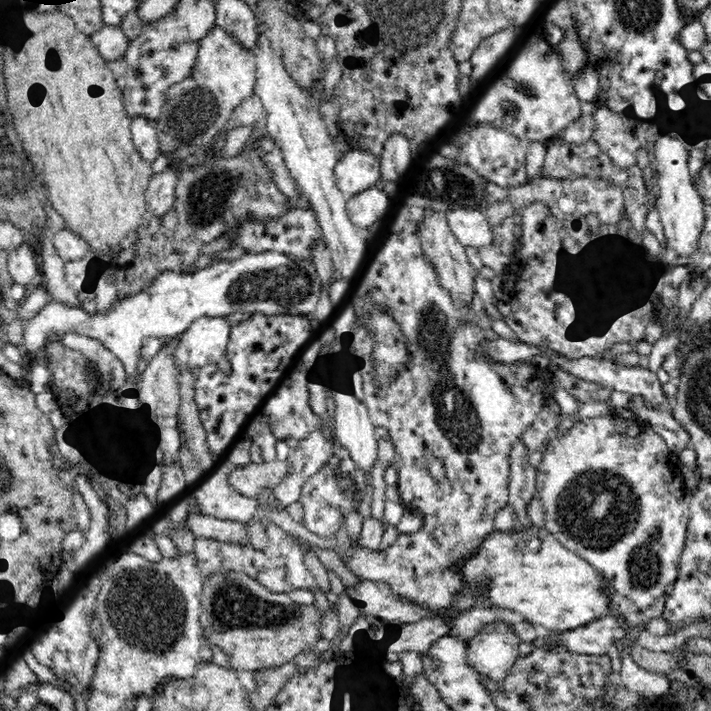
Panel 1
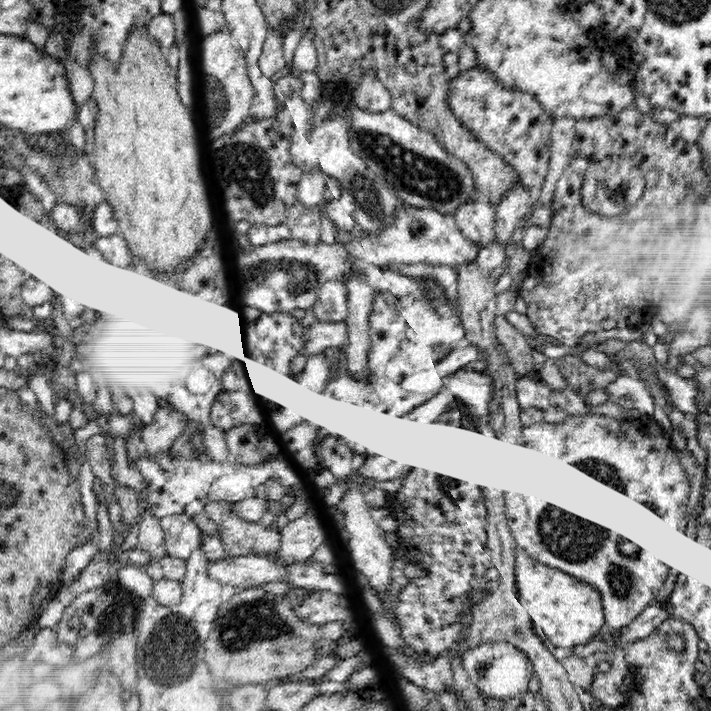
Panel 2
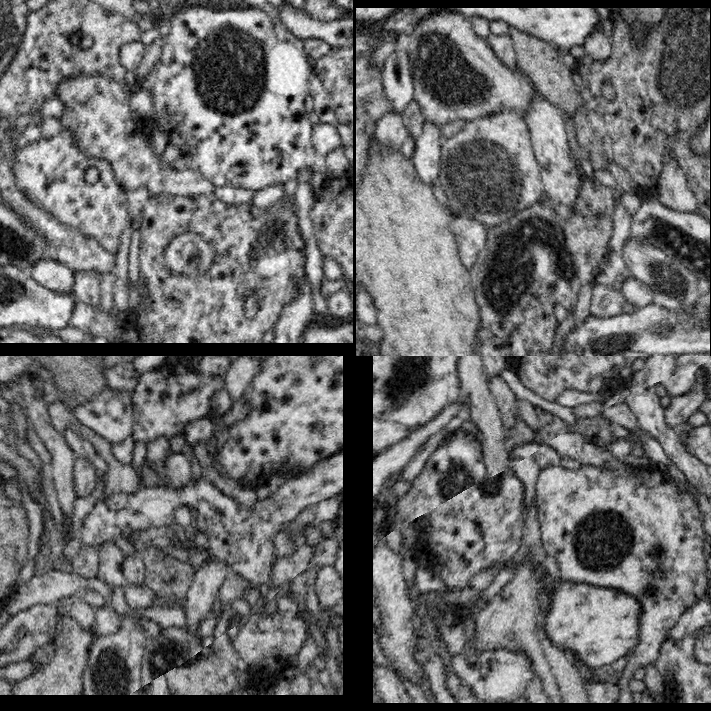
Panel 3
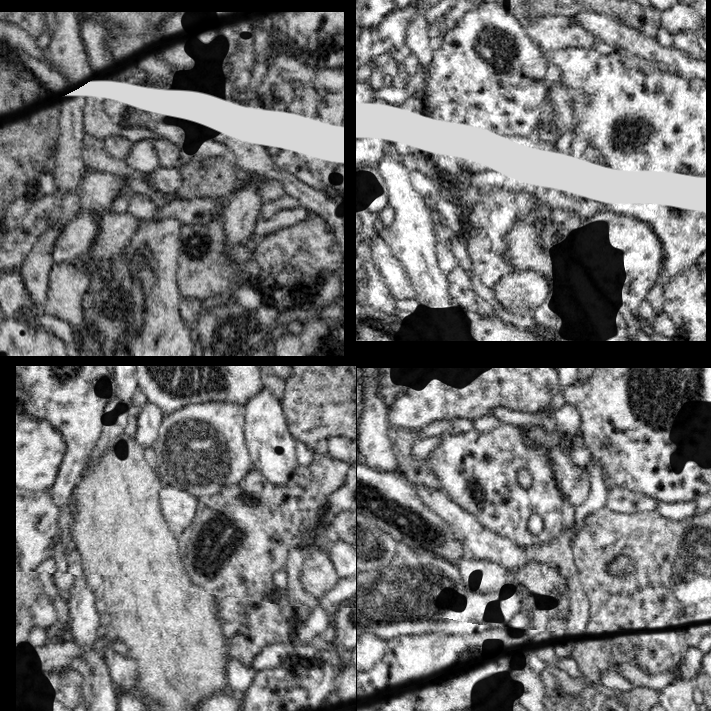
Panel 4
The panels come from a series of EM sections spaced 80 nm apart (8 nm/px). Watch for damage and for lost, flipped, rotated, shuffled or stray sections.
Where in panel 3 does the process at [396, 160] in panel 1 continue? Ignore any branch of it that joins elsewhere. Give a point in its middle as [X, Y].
[675, 192]

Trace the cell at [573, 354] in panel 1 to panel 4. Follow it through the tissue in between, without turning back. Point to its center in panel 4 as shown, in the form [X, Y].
[685, 575]

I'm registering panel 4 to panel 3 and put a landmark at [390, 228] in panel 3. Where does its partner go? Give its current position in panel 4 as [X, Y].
[107, 496]

